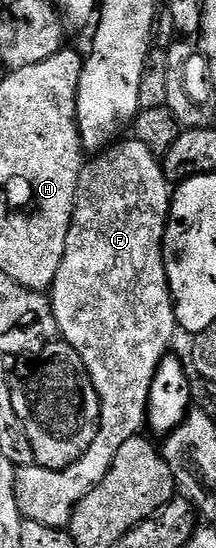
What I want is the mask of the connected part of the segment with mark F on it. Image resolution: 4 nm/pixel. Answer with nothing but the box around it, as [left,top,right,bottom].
[17,139,177,529]

